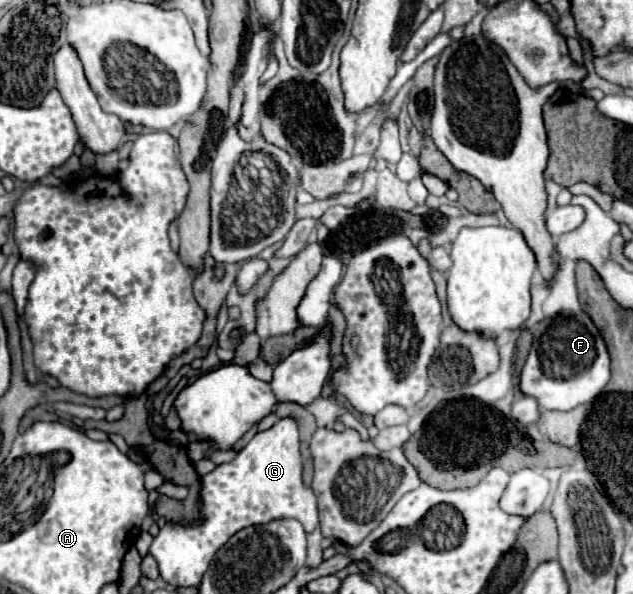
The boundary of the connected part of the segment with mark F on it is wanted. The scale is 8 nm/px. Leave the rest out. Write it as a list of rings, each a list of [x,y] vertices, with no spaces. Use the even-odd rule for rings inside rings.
[[[575,312],[569,316],[555,316],[545,318],[537,324],[533,332],[533,346],[527,356],[527,362],[521,370],[521,392],[527,396],[533,396],[539,402],[539,408],[543,410],[573,410],[579,404],[591,402],[595,396],[603,392],[603,388],[609,382],[609,352],[605,346],[605,340],[601,338],[597,326],[591,322],[591,318],[585,312]]]

